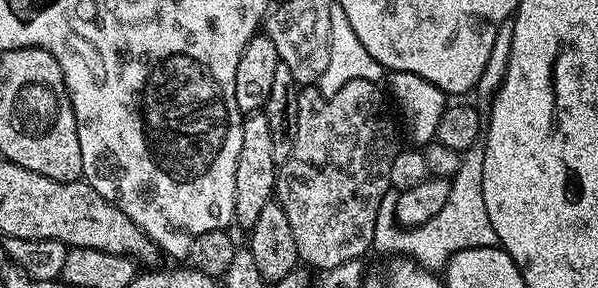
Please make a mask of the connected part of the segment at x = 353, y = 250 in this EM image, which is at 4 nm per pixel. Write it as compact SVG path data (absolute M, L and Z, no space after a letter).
M355 79L346 82L332 96L322 95L316 86L304 86L298 91L294 146L290 158L279 161L274 200L286 210L298 254L309 269L327 270L344 262L360 260L373 247L377 216L391 189L390 168L400 151L398 122L392 116L393 109L387 95L380 88L377 81Z

